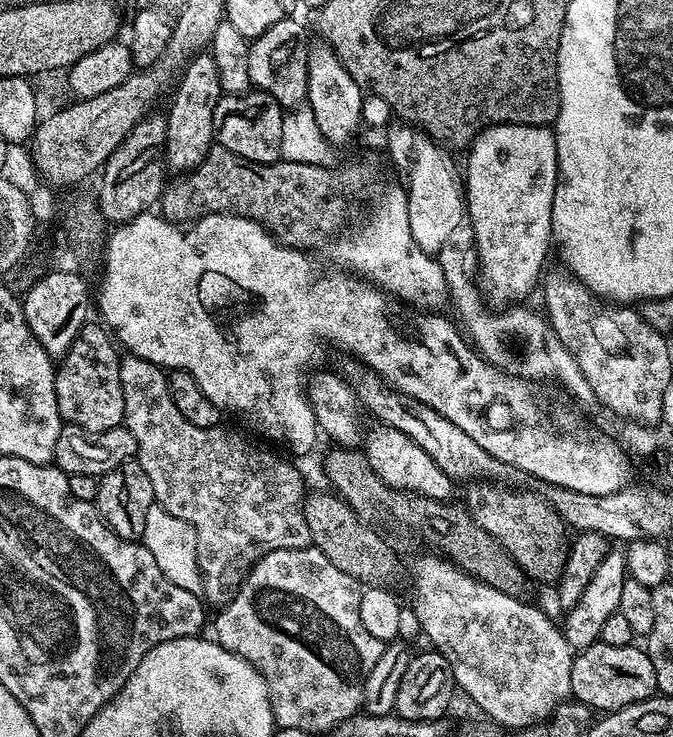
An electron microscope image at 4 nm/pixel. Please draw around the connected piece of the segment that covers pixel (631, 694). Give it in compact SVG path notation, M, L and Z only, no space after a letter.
M595 643L588 648L579 649L572 657L570 666L570 686L572 696L579 703L586 705L600 714L617 712L631 704L637 704L648 700L656 692L656 679L654 678L654 666L650 666L650 658L643 647L636 648L632 644L626 646L606 646L602 643Z

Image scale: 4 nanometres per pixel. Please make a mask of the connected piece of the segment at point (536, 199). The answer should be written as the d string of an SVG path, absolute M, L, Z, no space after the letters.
M490 124L484 131L478 133L476 135L476 140L472 144L471 148L467 149L466 156L468 156L468 177L463 177L462 184L466 189L466 220L470 225L472 223L472 236L471 239L474 241L474 247L476 249L476 257L480 260L479 271L482 273L483 279L486 281L488 279L488 284L493 288L494 291L497 292L500 296L505 296L505 301L512 302L515 296L524 296L528 291L531 290L532 287L537 287L538 281L541 279L542 273L545 271L546 263L544 264L544 259L548 256L548 244L551 245L553 243L552 239L552 207L554 206L554 190L556 189L556 177L558 176L558 154L556 153L556 133L553 131L551 127L545 126L543 128L539 128L538 126L530 126L529 124Z

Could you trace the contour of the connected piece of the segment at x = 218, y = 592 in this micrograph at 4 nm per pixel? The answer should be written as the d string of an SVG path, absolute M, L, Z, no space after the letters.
M128 354L120 361L120 381L124 399L124 424L134 434L135 459L149 475L156 504L180 518L195 530L198 564L203 575L203 597L209 602L225 603L232 591L257 561L276 549L305 548L311 545L303 512L306 487L299 470L290 462L251 444L244 436L227 432L224 426L199 428L186 422L178 406L170 402L165 369Z

